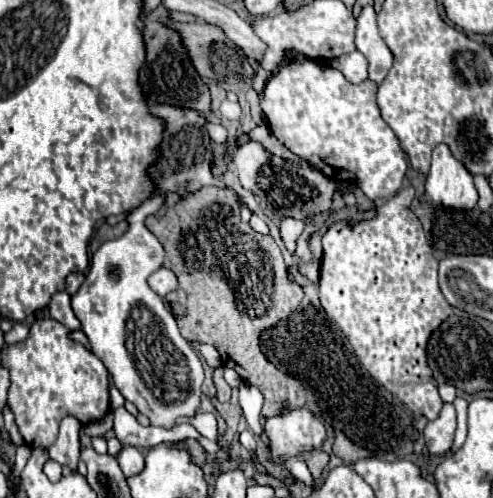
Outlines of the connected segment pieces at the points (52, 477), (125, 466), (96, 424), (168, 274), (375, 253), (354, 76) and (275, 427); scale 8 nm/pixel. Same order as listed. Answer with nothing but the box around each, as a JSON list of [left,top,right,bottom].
[[43,459,62,481],[119,447,143,477],[81,413,113,437],[147,267,177,297],[319,187,451,421],[331,51,367,83],[265,409,327,463]]

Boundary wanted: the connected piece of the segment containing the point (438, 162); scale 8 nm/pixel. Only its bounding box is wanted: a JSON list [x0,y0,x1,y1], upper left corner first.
[423,143,477,209]

